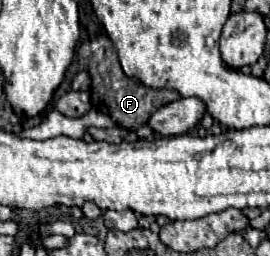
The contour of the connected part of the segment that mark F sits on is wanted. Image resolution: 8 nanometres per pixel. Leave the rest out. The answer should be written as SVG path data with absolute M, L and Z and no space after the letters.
M98 35L96 39L80 45L78 63L80 63L80 69L88 71L92 77L90 99L92 99L94 109L108 113L116 125L122 125L128 129L138 129L148 123L148 119L154 111L180 99L180 93L174 89L152 89L152 87L144 87L144 85L132 81L130 77L126 77L120 63L118 63L118 55L116 55L112 41L104 35Z

